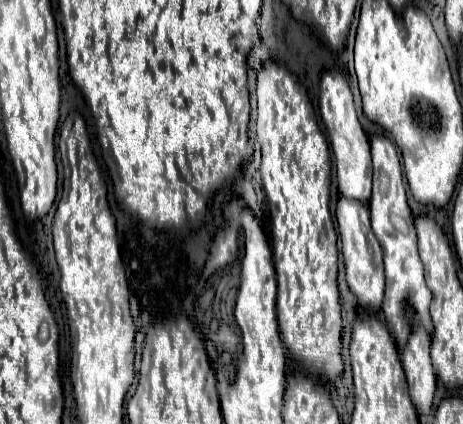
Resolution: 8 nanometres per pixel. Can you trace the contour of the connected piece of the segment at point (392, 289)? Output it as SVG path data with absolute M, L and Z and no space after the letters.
M372 136L372 198L370 198L370 220L372 230L384 250L384 268L386 268L386 292L382 302L382 314L398 350L404 348L410 332L424 326L432 334L432 320L428 314L432 294L424 282L424 270L416 248L416 230L414 220L406 202L406 190L402 180L400 158L394 144L386 136Z

